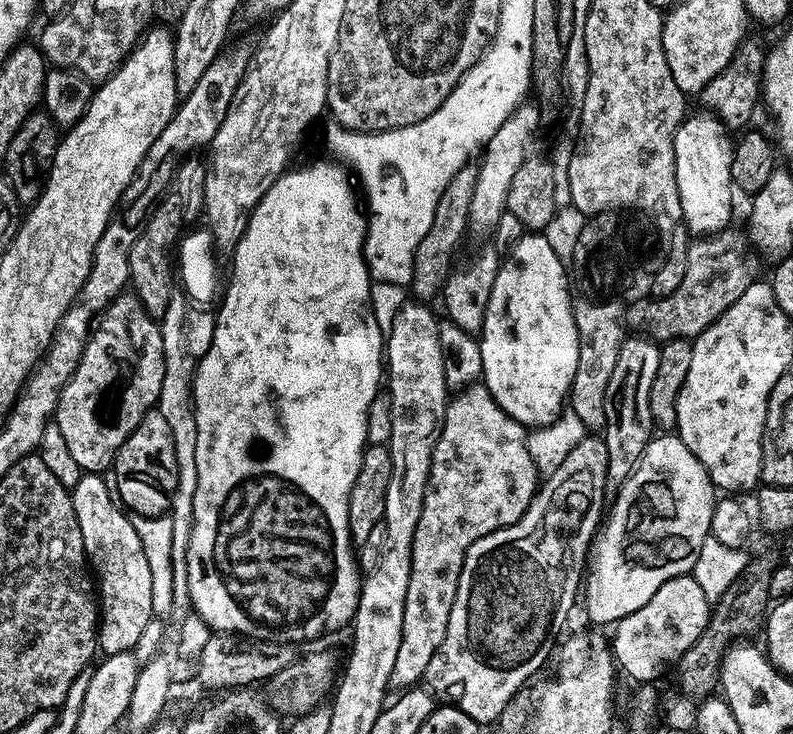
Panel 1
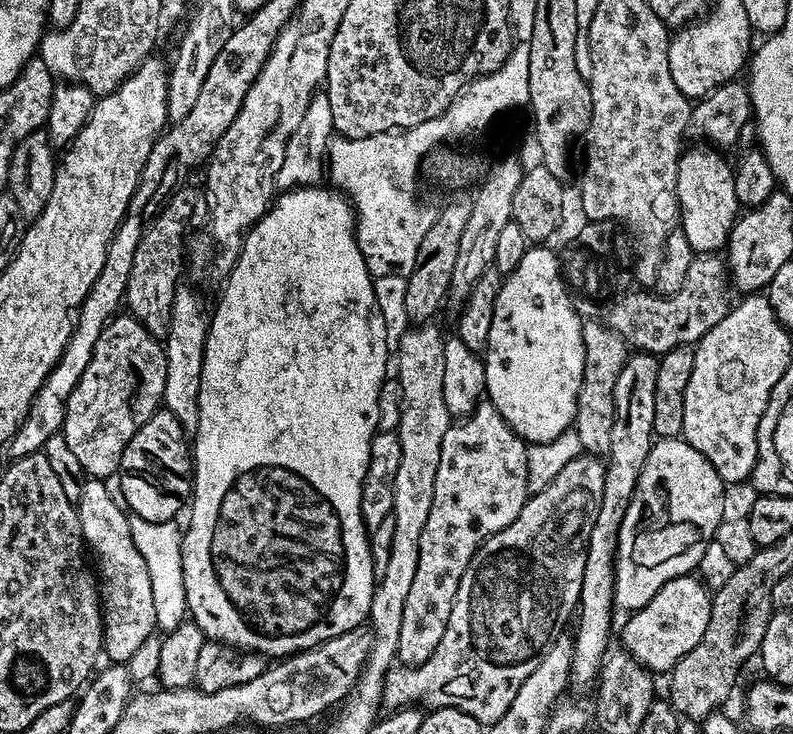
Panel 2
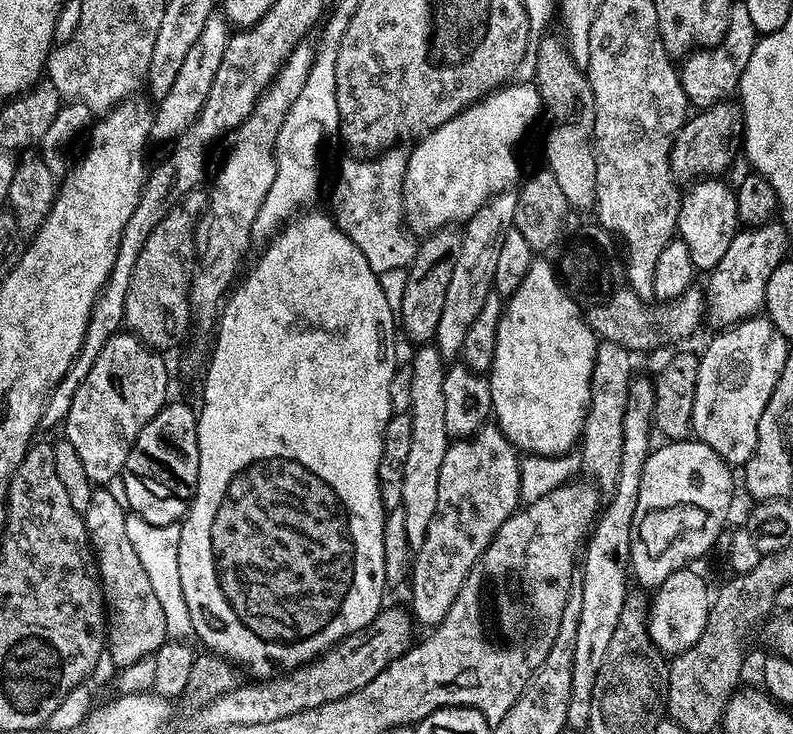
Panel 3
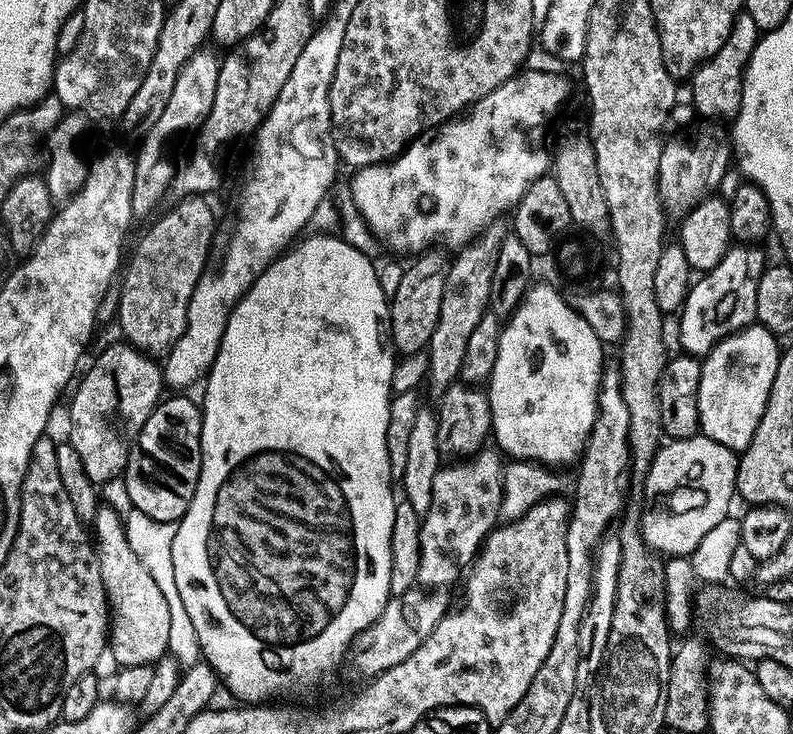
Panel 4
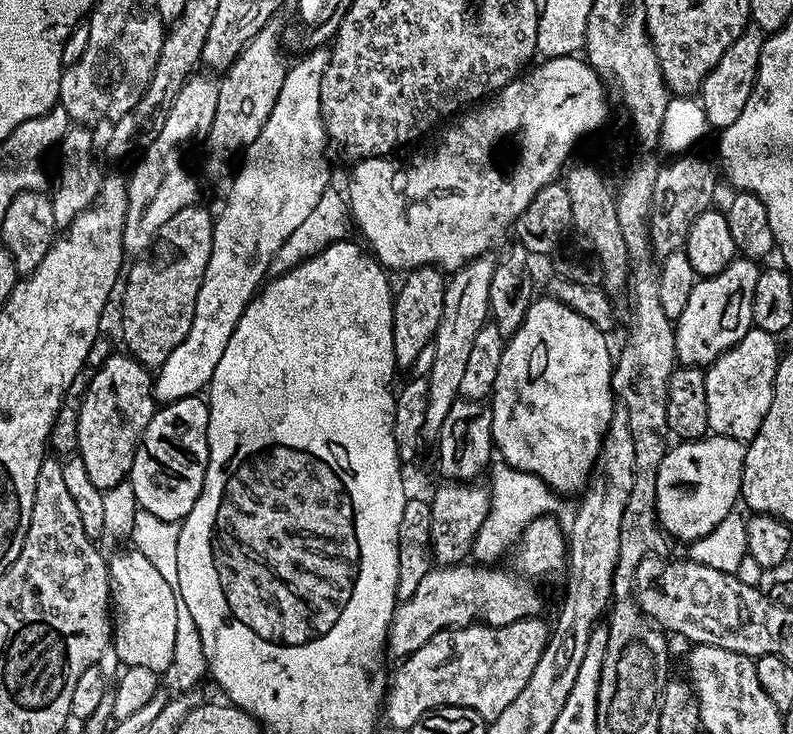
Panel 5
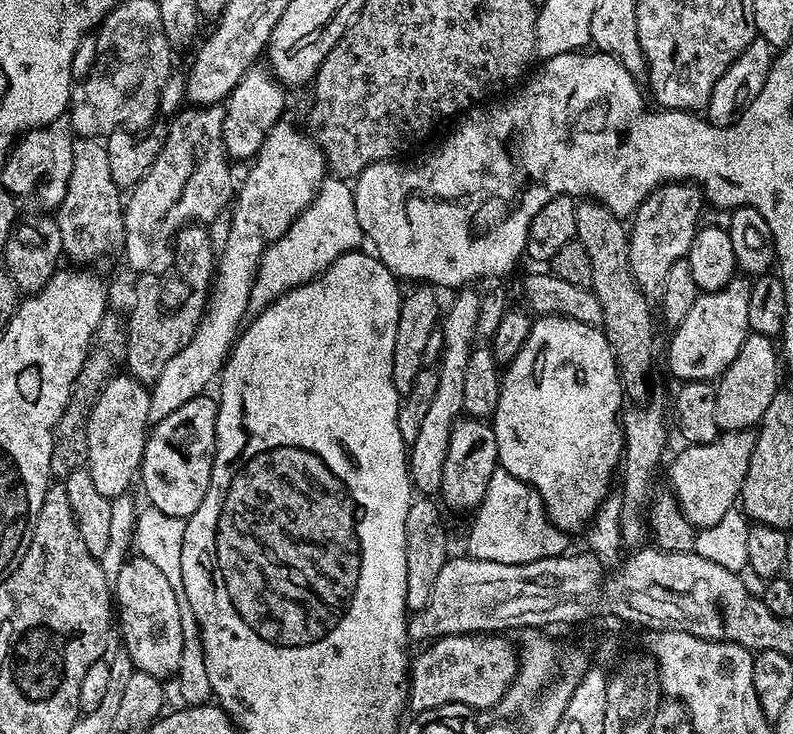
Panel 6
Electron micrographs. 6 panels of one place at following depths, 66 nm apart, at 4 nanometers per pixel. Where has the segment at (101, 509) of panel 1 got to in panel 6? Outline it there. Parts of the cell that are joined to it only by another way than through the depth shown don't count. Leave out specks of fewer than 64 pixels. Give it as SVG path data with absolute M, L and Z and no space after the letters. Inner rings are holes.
M136 554L133 555L133 560L128 560L120 569L117 570L116 576L114 572L114 604L118 609L118 636L122 639L122 647L128 651L132 659L132 666L135 671L145 672L146 674L154 675L159 678L171 677L175 673L178 662L182 658L182 618L178 618L178 602L174 598L174 589L170 587L170 582L158 570L158 566L154 566L154 562L150 562L145 556Z

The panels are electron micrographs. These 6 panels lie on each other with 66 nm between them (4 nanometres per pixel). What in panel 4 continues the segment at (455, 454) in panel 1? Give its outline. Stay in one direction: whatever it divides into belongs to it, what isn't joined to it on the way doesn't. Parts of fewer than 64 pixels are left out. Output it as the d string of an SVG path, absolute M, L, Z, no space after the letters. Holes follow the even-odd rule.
M485 446L475 456L461 459L459 462L445 463L438 470L434 478L430 506L420 521L420 561L416 582L421 589L444 590L440 588L450 587L456 579L459 581L465 575L466 569L476 559L484 541L501 519L503 493L504 464L501 453L495 447Z

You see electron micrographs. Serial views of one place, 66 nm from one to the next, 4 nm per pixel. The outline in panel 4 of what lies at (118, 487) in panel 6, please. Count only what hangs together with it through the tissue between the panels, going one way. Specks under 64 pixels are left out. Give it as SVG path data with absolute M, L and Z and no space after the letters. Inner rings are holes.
M127 342L112 344L100 352L92 369L72 396L72 436L70 442L82 457L82 466L93 484L103 486L119 477L128 465L128 456L146 418L155 410L165 391L161 365Z

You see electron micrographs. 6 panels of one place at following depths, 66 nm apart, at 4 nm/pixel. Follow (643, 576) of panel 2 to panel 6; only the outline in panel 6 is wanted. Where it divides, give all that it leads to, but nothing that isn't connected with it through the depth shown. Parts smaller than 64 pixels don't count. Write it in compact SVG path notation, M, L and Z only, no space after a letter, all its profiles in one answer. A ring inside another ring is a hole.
M724 432L709 444L694 444L685 447L685 452L676 456L668 476L672 479L670 491L680 503L689 523L697 529L714 526L726 510L730 510L740 499L740 487L746 478L748 459L754 450L756 432Z

